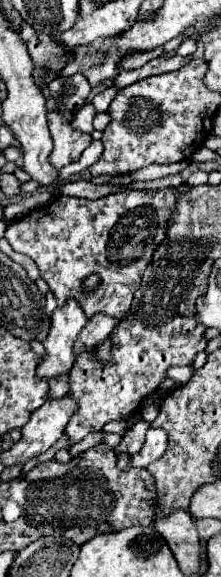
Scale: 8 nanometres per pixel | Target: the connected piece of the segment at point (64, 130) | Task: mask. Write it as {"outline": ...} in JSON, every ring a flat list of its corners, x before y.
{"outline":[[50,110,48,112,48,128,52,134,52,154,50,154,50,164,60,170,80,158,80,154,92,144,90,134,82,134,72,128,70,122,62,116,60,110]]}

